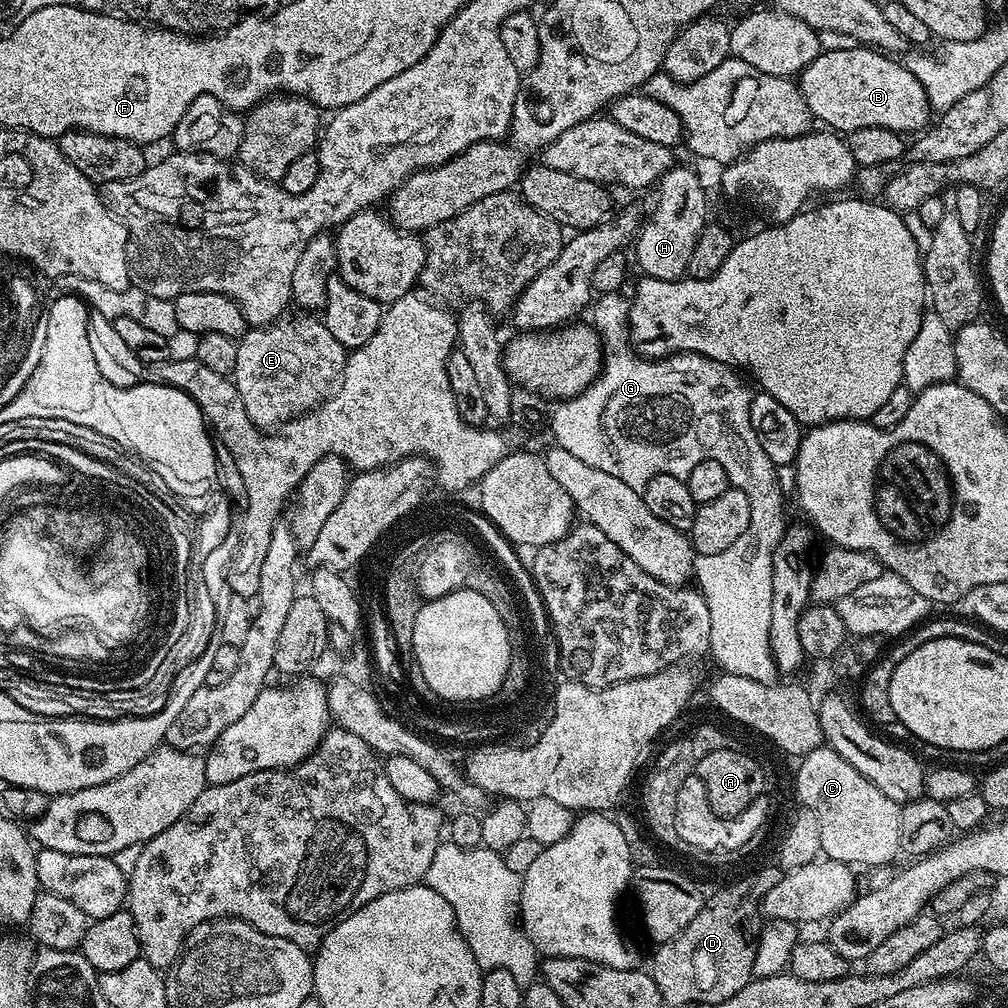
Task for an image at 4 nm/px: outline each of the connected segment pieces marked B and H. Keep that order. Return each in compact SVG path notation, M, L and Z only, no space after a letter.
M848 46L836 48L833 52L821 51L816 59L810 61L799 73L798 83L808 109L817 121L825 120L829 129L847 134L866 126L882 126L901 134L916 134L929 123L930 105L923 86L903 64L895 64L891 55L868 46Z
M676 166L669 167L660 177L654 192L660 195L660 201L652 212L652 220L643 221L634 240L634 264L644 271L645 277L653 280L678 280L687 273L690 254L694 254L694 242L698 242L698 234L702 234L709 219L708 196L690 169Z

